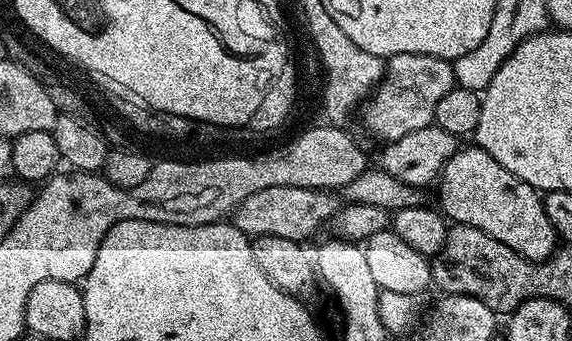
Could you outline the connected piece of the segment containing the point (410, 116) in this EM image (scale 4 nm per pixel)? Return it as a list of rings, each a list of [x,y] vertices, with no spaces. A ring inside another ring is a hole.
[[[403,52],[388,58],[383,78],[364,102],[361,114],[366,127],[384,142],[396,141],[412,131],[428,128],[435,120],[437,102],[455,88],[455,68],[437,56]]]

